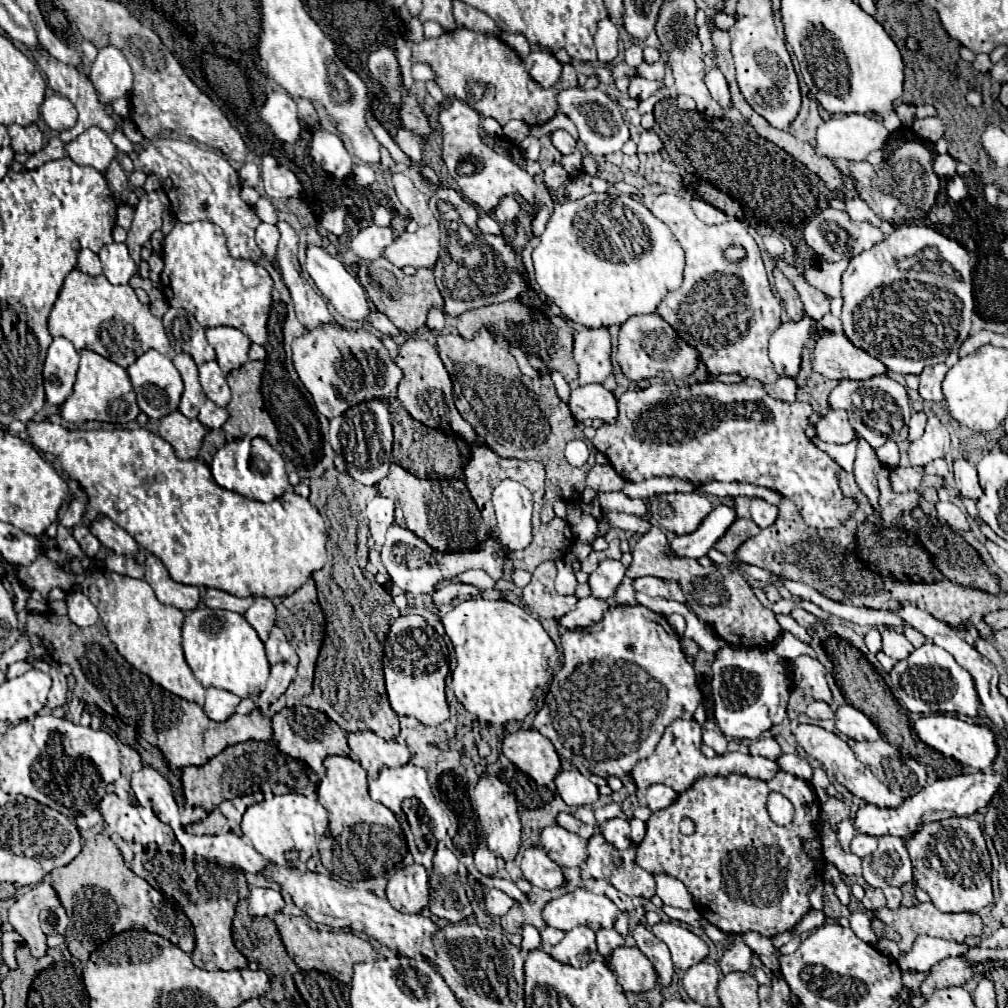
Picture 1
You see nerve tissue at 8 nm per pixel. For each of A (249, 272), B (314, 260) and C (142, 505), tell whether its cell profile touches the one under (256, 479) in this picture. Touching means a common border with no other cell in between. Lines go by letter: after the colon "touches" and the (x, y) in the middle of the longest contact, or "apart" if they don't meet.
A: apart
B: apart
C: touches (240, 493)

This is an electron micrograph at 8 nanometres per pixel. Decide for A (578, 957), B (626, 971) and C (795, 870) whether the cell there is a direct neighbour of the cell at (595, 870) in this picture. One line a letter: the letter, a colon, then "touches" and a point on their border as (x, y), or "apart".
A: apart
B: apart
C: touches (640, 865)

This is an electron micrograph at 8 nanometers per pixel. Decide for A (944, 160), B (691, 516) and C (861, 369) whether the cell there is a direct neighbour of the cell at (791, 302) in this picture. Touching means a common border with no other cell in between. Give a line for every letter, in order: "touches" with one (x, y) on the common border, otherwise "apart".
A: apart
B: apart
C: apart

